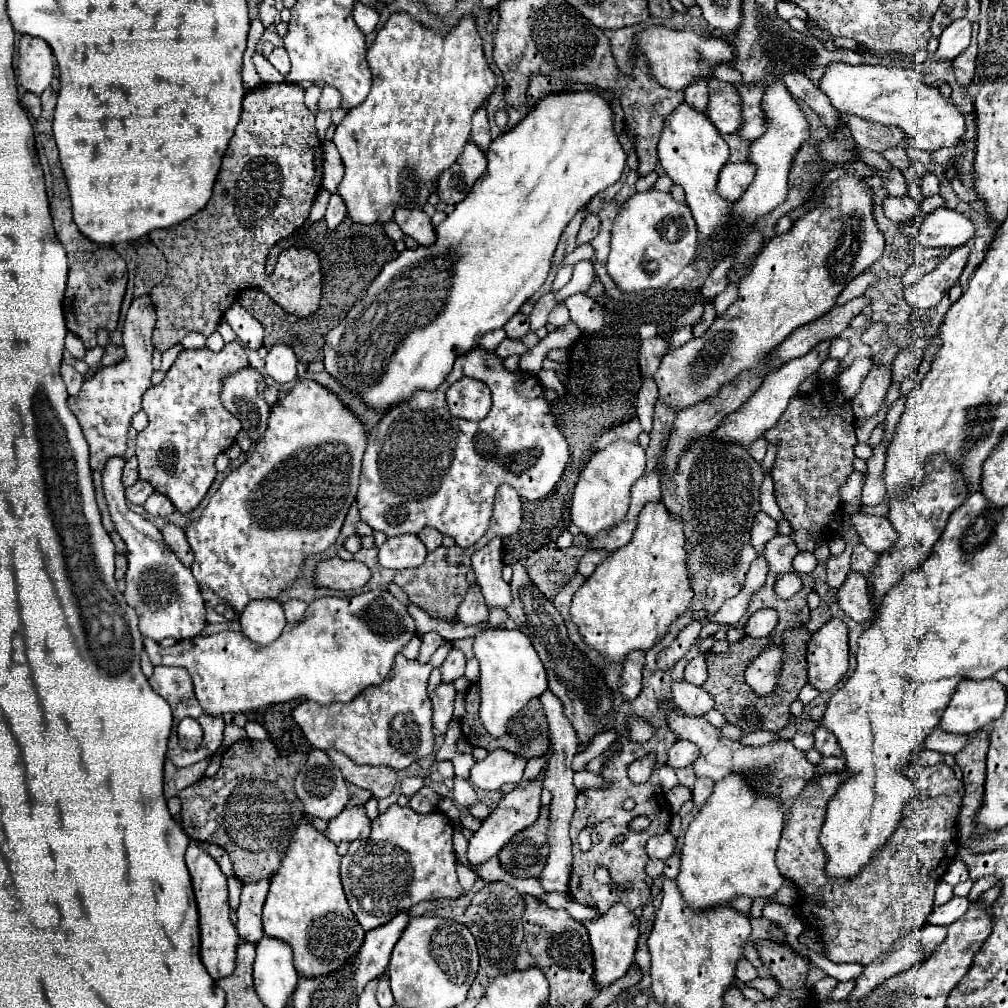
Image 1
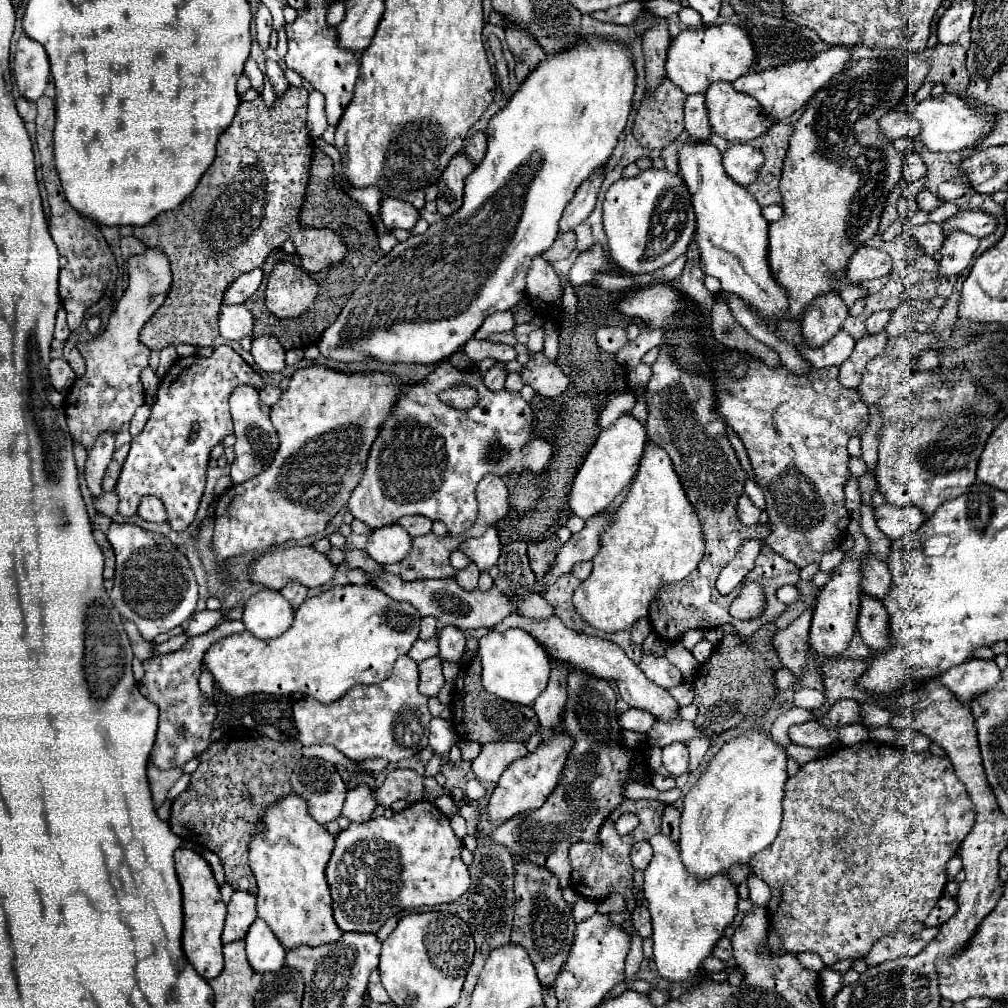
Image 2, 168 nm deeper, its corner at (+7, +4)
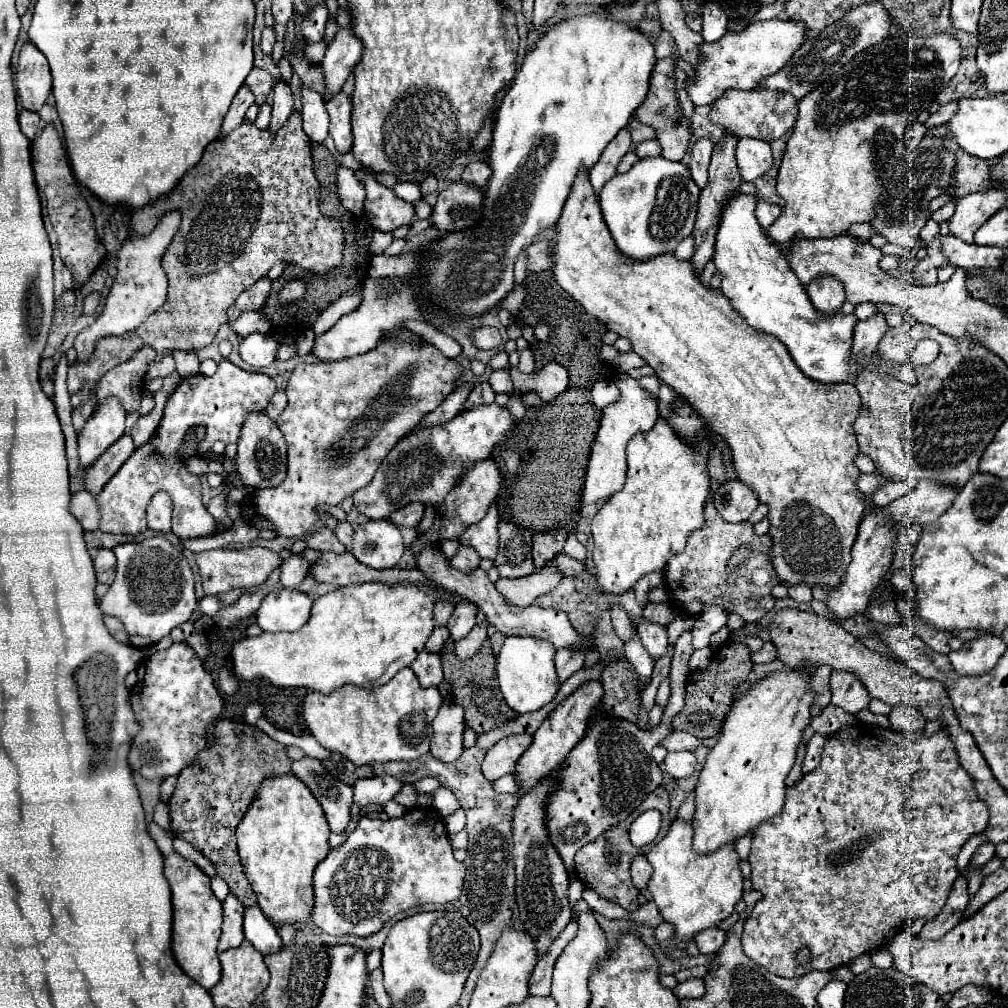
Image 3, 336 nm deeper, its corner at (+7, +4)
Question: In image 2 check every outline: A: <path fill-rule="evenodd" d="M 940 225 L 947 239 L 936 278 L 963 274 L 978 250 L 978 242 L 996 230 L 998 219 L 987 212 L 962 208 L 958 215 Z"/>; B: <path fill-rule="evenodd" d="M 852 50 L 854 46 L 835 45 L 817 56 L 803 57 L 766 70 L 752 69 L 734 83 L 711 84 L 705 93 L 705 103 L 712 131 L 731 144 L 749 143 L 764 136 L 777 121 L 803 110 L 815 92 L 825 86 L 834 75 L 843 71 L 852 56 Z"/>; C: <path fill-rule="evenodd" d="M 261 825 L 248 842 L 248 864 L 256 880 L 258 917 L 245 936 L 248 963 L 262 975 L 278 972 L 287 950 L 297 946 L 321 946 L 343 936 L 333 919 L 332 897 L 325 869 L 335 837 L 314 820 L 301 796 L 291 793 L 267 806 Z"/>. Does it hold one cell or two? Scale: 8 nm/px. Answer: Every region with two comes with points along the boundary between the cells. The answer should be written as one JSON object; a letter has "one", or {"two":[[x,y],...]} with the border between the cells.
{"A":{"two":[[946,236],[956,228],[960,228],[979,239]]},"B":{"two":[[733,83],[732,85],[738,91],[751,95],[771,117],[777,120]]},"C":{"two":[[258,917],[265,922],[277,940],[287,949]]}}

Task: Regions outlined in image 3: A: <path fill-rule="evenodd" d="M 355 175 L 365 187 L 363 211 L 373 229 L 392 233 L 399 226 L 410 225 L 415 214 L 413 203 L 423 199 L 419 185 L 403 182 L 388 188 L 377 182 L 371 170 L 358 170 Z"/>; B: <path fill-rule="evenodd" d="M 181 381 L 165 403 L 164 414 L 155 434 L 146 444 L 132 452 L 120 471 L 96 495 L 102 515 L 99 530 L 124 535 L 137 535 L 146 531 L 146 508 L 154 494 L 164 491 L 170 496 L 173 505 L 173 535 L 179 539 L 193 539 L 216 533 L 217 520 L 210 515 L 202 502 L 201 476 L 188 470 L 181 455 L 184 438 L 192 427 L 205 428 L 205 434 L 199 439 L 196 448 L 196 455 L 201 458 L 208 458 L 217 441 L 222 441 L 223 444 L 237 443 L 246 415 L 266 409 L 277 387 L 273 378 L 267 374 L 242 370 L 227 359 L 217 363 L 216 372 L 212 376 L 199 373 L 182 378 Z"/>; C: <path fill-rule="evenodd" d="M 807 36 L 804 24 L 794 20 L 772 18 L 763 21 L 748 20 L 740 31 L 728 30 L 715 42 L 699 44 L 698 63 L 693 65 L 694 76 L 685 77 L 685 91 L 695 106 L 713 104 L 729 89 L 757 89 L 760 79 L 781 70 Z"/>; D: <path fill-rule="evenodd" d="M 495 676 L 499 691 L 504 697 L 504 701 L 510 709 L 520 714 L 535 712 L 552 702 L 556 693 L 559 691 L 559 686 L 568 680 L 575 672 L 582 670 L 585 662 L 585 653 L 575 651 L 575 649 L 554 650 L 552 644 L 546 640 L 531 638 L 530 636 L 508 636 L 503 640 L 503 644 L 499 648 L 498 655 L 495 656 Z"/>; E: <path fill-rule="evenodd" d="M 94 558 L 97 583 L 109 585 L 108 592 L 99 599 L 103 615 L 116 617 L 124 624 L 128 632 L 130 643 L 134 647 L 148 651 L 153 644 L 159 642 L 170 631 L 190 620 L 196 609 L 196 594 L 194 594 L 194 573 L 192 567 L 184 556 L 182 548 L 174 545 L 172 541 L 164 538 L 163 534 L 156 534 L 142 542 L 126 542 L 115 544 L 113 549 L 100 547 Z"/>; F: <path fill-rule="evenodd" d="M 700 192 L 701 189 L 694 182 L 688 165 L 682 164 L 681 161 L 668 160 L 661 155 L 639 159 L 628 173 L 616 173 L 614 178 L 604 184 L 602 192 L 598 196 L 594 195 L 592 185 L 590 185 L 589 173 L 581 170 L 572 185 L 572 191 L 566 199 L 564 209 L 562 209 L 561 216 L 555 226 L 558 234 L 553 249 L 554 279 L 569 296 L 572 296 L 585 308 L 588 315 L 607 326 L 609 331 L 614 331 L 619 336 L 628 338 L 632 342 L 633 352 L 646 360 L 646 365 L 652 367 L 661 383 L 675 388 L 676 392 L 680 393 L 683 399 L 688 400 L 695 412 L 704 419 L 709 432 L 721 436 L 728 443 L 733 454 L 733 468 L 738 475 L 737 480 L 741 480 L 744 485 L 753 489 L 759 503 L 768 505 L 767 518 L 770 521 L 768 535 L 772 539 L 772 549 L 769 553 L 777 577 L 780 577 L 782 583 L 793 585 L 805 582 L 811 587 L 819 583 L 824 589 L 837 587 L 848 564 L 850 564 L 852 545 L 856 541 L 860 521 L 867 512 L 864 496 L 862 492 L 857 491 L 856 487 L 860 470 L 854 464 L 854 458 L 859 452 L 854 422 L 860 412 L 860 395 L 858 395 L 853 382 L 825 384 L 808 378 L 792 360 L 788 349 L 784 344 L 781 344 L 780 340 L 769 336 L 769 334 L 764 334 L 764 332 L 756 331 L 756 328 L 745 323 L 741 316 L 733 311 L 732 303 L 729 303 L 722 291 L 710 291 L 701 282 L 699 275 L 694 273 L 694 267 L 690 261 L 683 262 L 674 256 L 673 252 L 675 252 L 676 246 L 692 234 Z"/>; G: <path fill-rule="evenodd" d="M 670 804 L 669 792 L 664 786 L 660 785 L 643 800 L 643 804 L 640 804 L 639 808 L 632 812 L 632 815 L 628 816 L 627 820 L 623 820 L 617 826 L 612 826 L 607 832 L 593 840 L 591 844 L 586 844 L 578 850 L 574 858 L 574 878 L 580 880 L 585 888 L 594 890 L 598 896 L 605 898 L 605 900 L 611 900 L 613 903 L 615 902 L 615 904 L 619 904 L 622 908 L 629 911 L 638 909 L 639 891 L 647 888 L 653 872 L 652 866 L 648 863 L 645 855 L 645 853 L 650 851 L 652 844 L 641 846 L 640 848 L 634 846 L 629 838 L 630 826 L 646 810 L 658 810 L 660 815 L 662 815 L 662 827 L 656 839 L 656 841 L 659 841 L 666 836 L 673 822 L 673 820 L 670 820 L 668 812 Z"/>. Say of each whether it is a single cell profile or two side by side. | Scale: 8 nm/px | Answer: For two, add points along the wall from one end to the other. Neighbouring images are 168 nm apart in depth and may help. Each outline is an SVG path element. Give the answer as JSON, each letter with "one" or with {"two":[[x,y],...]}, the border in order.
{"A":{"two":[[391,188],[400,198],[412,203]]},"B":"one","C":"one","D":{"two":[[556,651],[553,657],[553,664],[559,685]]},"E":{"two":[[113,549],[116,566],[114,578],[110,585]]},"F":{"two":[[598,196],[605,225],[622,254],[643,261],[661,253],[672,253]]},"G":{"two":[[644,853],[640,852],[630,862],[630,879],[639,890]]}}

